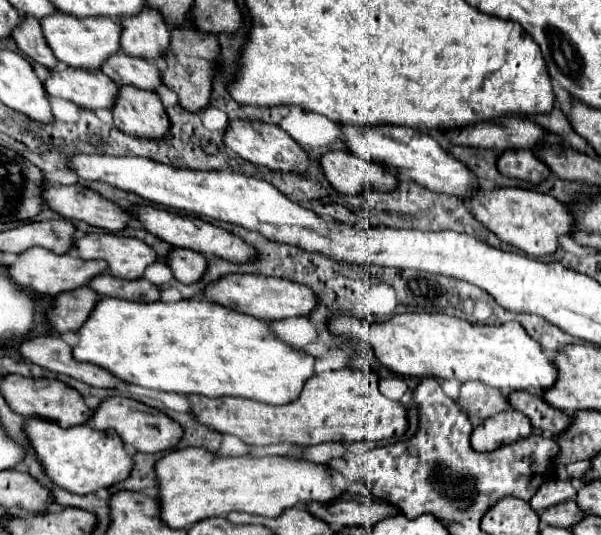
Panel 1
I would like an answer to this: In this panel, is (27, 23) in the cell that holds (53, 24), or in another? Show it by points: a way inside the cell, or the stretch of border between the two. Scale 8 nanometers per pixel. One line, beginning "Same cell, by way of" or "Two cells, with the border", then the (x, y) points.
Two cells, with the border (39, 20), (48, 47), (56, 56), (56, 59), (64, 66)

